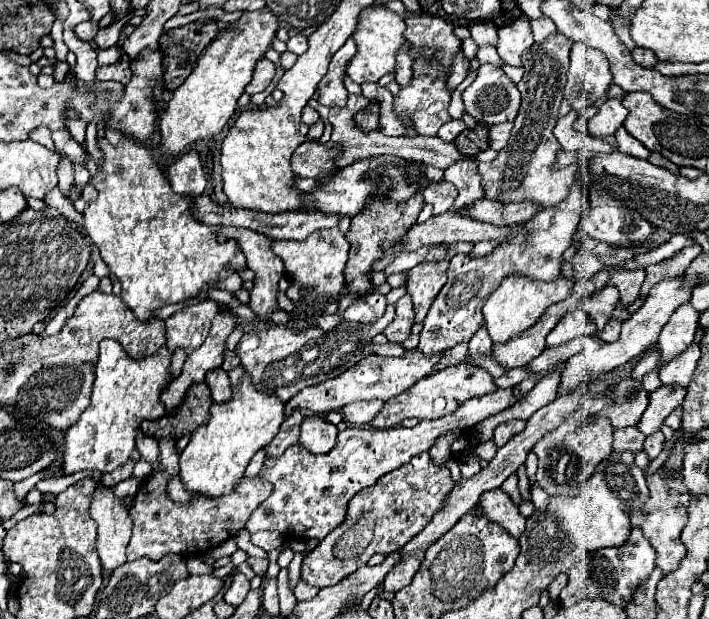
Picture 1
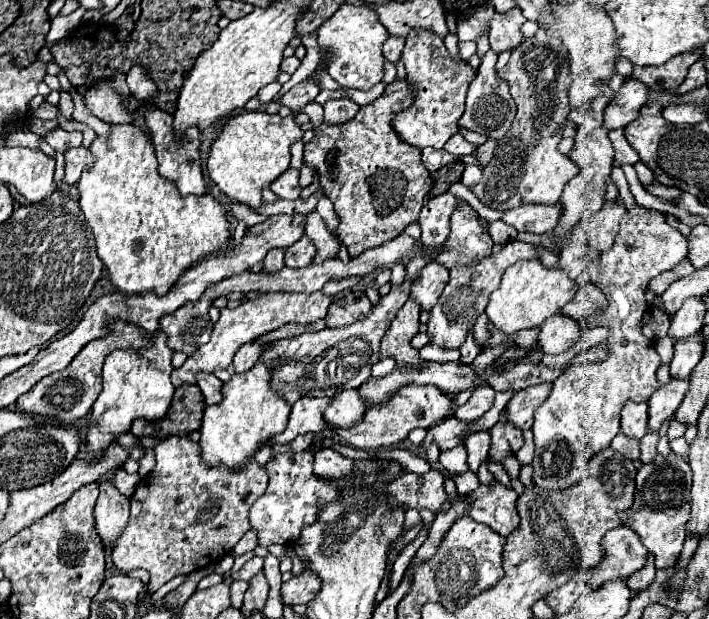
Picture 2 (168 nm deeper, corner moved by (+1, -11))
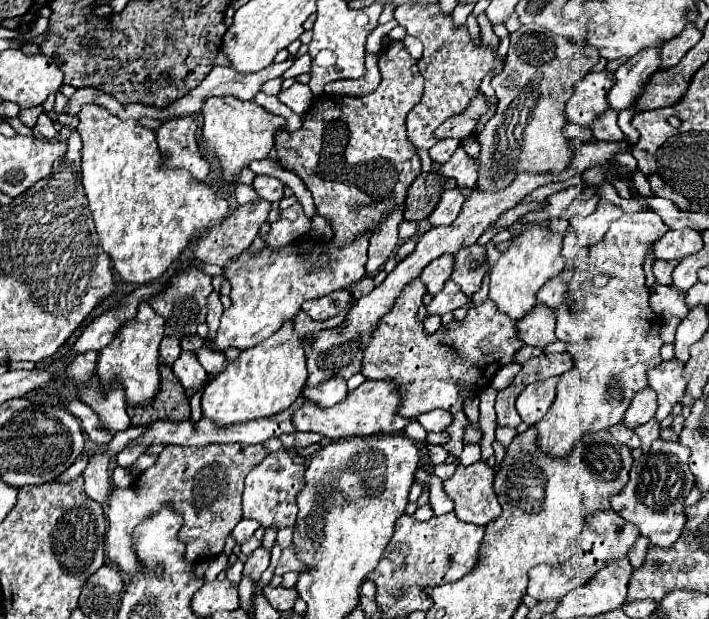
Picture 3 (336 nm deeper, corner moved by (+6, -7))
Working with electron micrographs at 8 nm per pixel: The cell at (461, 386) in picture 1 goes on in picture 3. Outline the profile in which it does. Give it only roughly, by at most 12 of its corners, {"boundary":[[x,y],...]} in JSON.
{"boundary":[[368,380],[336,406],[306,400],[294,430],[326,438],[398,434],[394,382]]}

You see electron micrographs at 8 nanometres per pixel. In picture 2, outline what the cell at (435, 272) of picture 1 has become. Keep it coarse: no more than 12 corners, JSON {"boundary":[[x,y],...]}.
{"boundary":[[427,262],[409,298],[429,312],[449,280],[449,270]]}

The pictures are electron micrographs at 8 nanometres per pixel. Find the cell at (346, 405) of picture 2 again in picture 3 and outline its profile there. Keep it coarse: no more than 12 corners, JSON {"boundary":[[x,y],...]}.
{"boundary":[[330,378],[304,396],[328,408],[346,398],[346,382]]}

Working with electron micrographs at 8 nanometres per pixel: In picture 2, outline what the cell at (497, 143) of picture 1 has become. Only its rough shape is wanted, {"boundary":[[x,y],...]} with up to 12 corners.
{"boundary":[[489,138],[477,148],[481,166],[489,164],[497,140]]}

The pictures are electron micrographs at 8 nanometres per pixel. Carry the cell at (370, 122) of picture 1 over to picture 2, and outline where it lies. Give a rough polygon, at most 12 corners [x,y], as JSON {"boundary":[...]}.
{"boundary":[[395,80],[323,124],[305,164],[351,258],[417,222],[433,178],[393,116]]}

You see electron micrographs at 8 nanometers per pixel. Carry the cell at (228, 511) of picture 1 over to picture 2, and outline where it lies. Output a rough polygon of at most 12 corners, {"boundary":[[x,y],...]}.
{"boundary":[[167,438],[111,554],[155,592],[251,530],[267,472]]}

